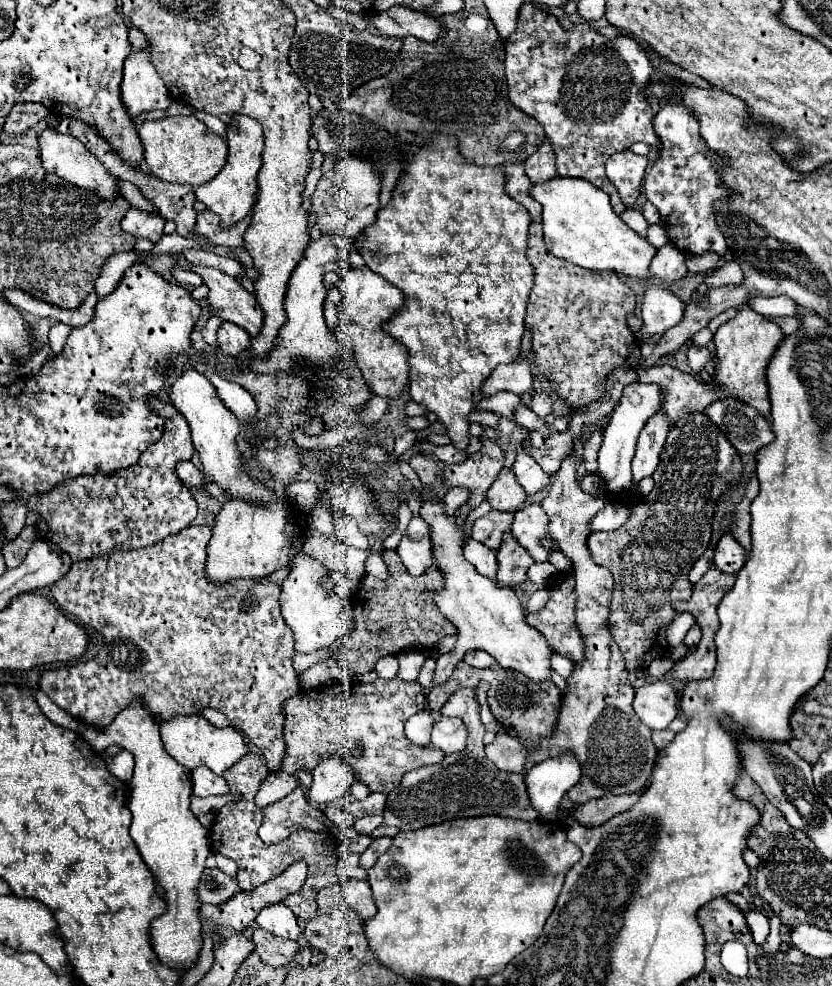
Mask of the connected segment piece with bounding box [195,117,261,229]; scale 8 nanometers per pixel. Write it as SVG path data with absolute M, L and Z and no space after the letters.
M237 117L237 129L227 129L227 163L221 173L195 189L197 201L207 205L215 215L219 215L219 225L231 227L237 221L245 219L253 205L257 203L257 173L261 167L261 125L251 117Z

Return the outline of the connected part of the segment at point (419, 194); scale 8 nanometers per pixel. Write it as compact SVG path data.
M433 135L431 141L425 141L425 145L419 149L419 153L411 159L405 173L401 173L395 189L391 191L391 201L379 209L377 219L373 225L365 227L363 233L357 239L357 251L365 259L367 267L379 275L383 275L391 285L403 291L405 301L399 307L399 311L383 325L385 333L393 337L397 343L407 347L409 353L409 391L411 399L415 403L425 405L431 413L435 413L445 425L447 435L453 439L453 445L457 449L467 449L469 445L469 423L467 415L473 411L473 405L481 401L481 385L491 375L491 371L501 363L513 363L519 357L519 343L525 331L525 305L529 291L533 287L533 275L535 269L527 259L527 229L529 229L531 217L527 209L511 199L505 193L505 169L499 167L479 167L475 163L467 163L463 155L459 153L459 141L453 135Z

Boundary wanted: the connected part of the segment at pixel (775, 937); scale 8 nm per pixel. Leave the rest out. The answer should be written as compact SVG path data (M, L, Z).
M771 913L770 916L770 934L768 935L766 942L761 945L761 948L763 950L768 950L771 953L777 953L777 951L780 951L780 926L781 926L781 920L775 913Z

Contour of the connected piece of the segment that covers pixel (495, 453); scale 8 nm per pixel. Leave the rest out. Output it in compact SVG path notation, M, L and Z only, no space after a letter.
M481 435L481 449L459 465L445 465L443 479L449 487L467 487L471 493L469 505L475 507L485 501L487 487L497 479L503 461L505 457L501 447L487 435Z

